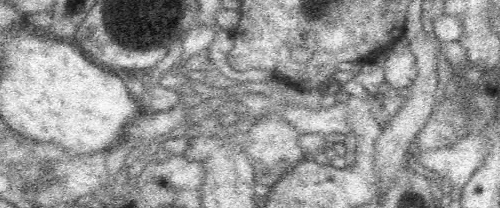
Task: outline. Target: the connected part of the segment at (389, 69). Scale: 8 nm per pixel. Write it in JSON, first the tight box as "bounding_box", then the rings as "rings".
{"bounding_box":[385,37,416,92],"rings":[[[400,37],[389,48],[385,58],[385,81],[398,91],[405,92],[416,78],[416,59],[406,37]]]}

